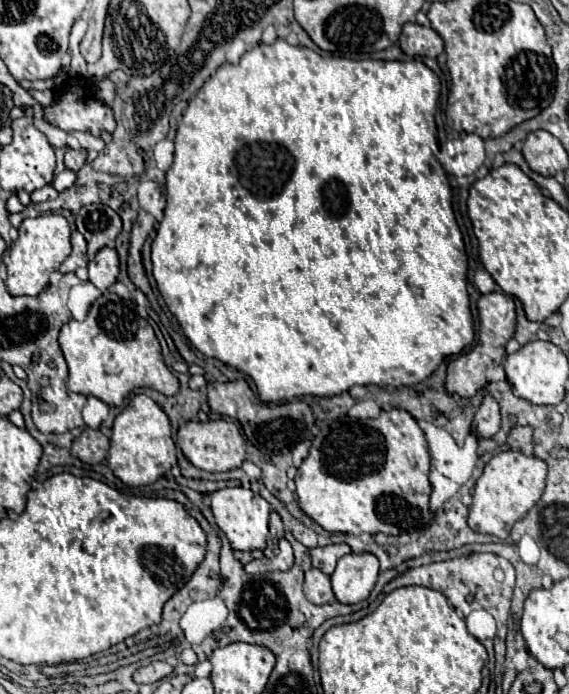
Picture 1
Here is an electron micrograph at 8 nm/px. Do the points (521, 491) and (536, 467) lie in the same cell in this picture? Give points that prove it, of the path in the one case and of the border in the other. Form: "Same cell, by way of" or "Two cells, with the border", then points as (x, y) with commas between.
Same cell, by way of (522, 490), (529, 479)

